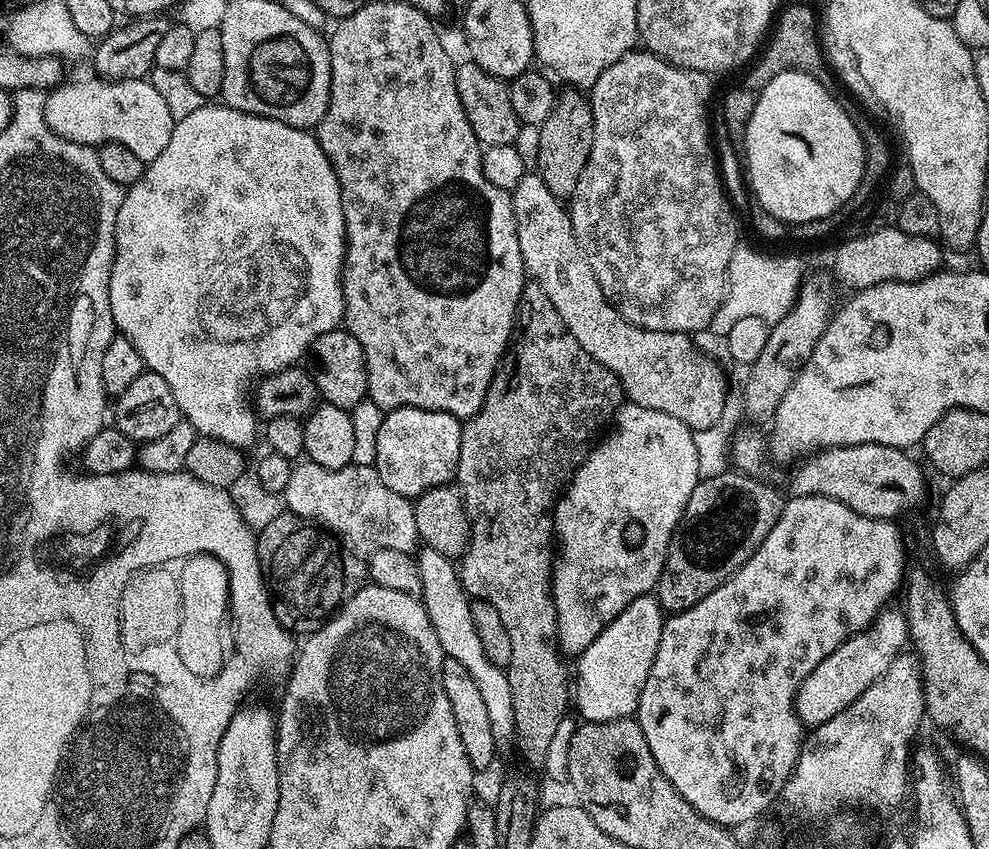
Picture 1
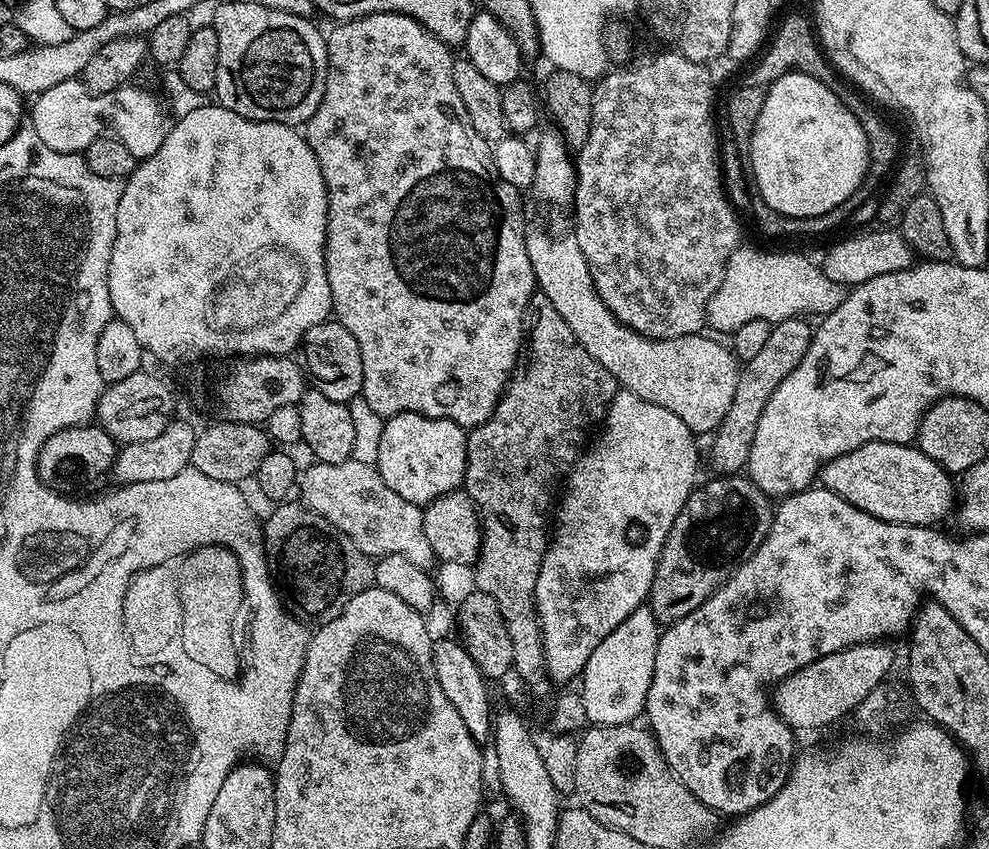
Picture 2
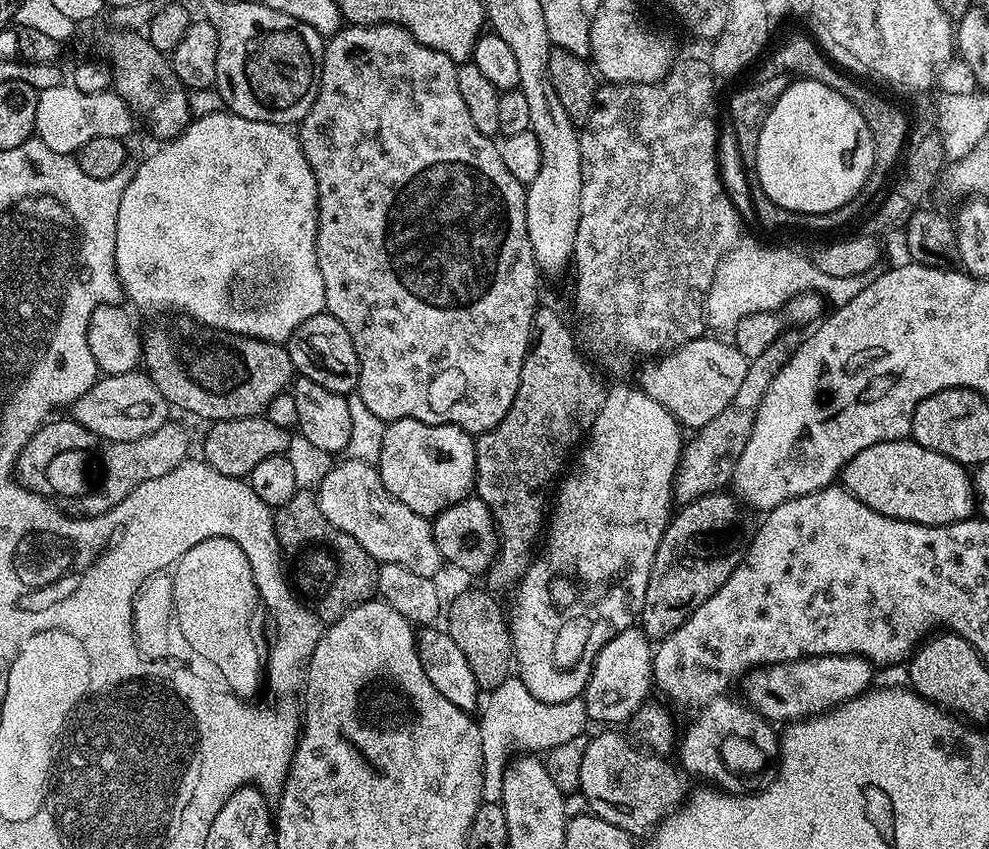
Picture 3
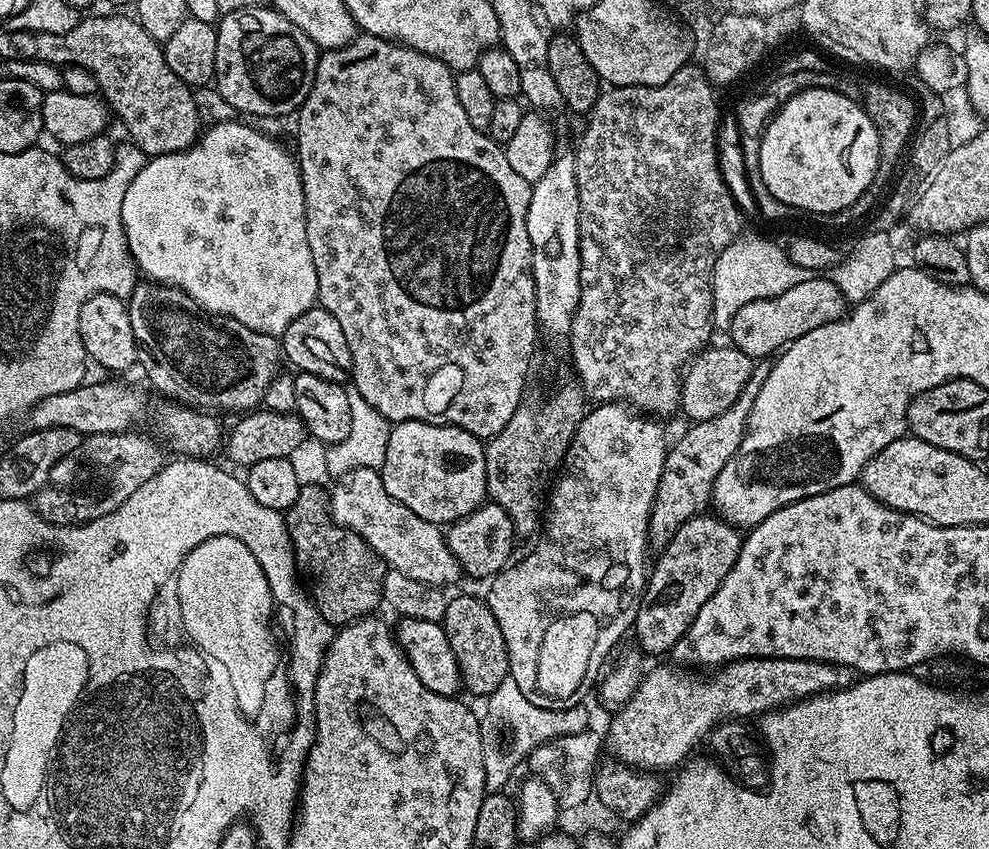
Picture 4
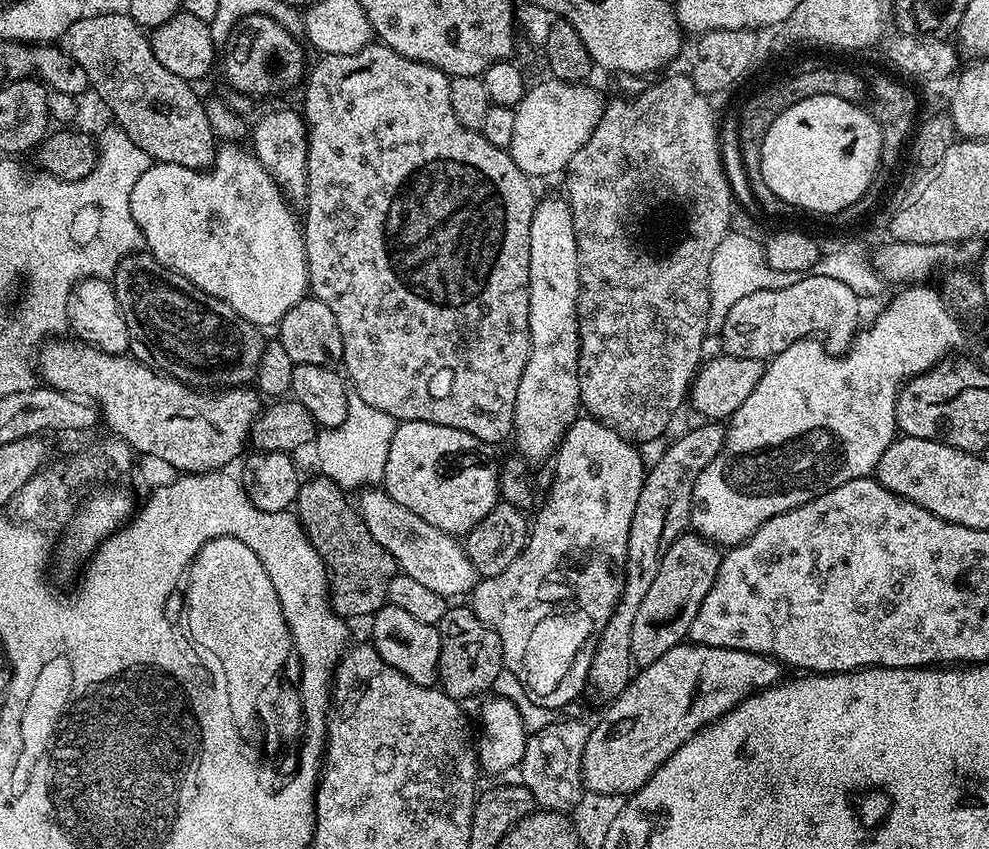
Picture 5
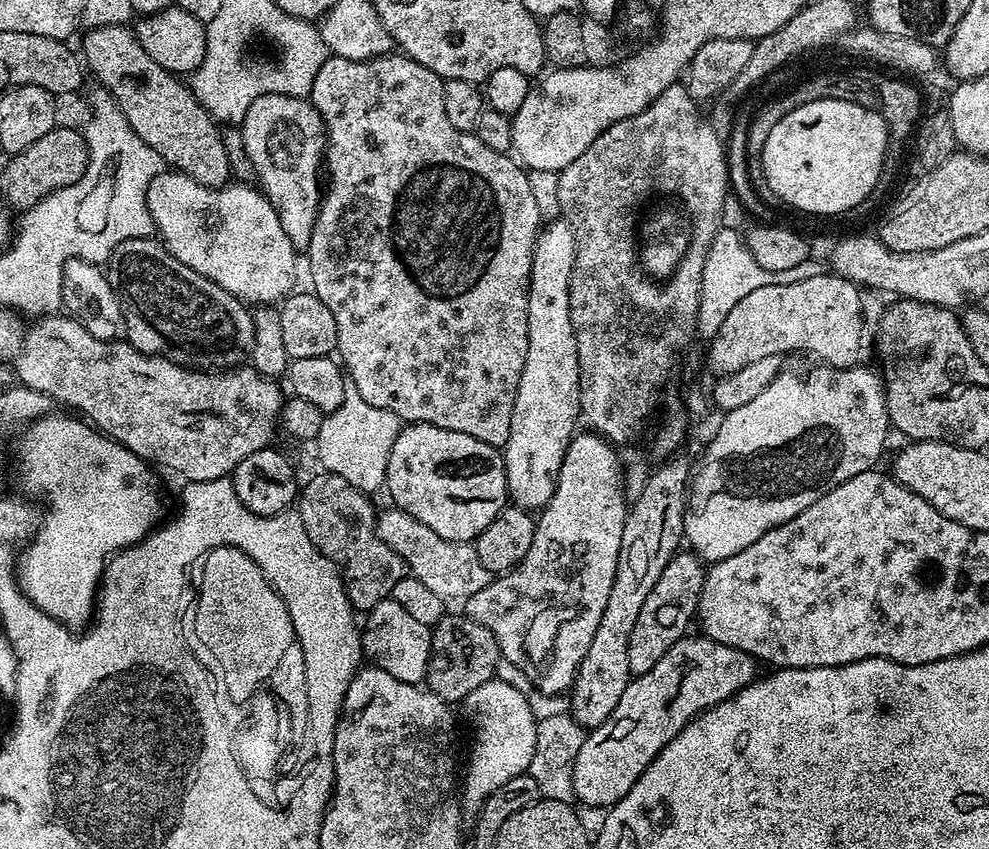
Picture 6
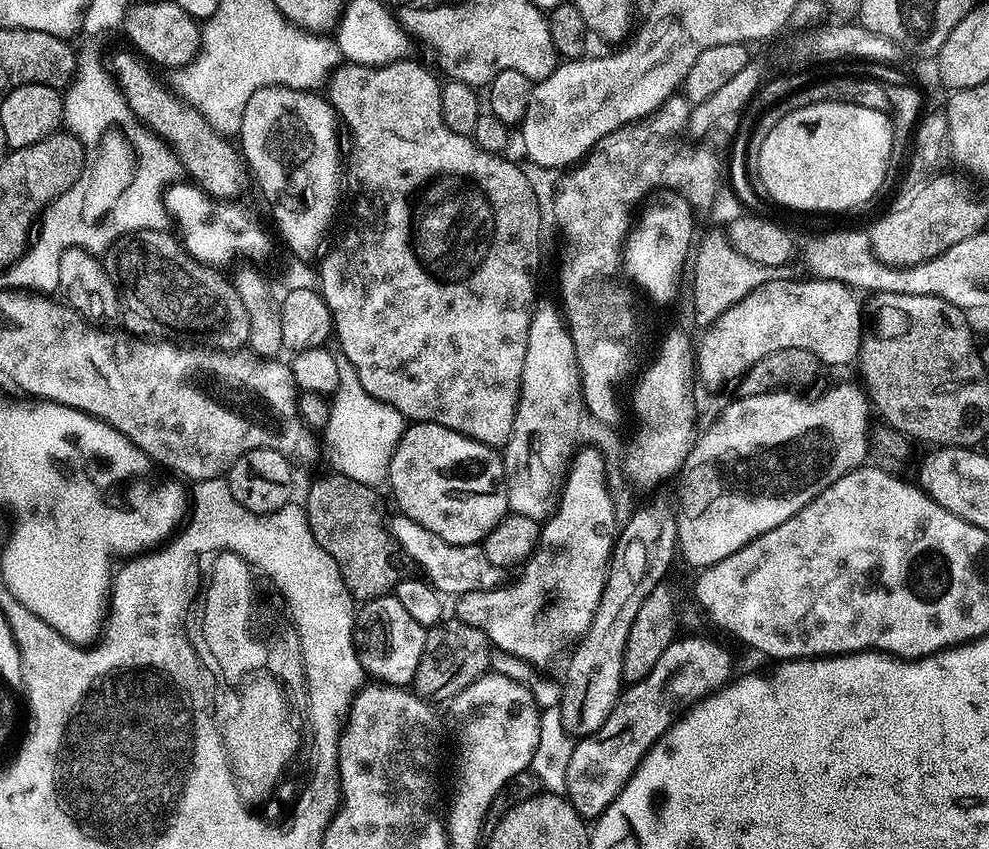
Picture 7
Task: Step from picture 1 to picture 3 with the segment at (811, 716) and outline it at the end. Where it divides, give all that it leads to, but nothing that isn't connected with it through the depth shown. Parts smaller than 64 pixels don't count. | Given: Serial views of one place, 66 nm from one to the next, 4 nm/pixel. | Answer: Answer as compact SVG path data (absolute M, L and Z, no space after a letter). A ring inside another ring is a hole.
M804 656L781 664L765 664L743 677L743 699L769 722L807 720L869 691L874 684L872 671L874 665L866 656Z

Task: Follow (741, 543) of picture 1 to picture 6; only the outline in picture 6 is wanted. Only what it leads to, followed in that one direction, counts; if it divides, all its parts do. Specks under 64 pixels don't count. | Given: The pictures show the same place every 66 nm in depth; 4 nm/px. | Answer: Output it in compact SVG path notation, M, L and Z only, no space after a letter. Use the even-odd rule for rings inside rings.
M691 550L677 551L670 558L666 570L662 570L662 578L654 582L654 590L646 594L646 602L642 602L642 611L634 622L634 630L630 630L630 646L626 646L626 662L632 676L646 674L646 670L654 670L654 665L674 642L678 642L689 631L688 623L694 620L700 607L700 591L704 585L705 561Z

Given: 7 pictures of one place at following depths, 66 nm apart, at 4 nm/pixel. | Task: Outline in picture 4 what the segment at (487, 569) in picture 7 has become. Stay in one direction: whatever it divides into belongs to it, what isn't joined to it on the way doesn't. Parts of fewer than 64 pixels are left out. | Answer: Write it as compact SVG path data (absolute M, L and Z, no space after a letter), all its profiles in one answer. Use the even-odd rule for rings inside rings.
M354 468L330 488L330 511L332 519L358 534L370 545L389 568L407 574L418 582L437 586L449 586L461 579L460 563L450 550L441 525L418 518L414 510L402 506L390 494L386 494L379 471L374 468Z

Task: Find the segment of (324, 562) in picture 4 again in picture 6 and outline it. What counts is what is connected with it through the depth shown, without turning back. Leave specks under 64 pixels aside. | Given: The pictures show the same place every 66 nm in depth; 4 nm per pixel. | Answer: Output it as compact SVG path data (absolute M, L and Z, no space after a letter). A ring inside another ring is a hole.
M320 472L317 476L310 477L305 484L303 481L298 492L298 511L302 526L306 526L306 534L310 534L310 542L314 542L314 546L318 546L318 550L336 564L353 609L367 610L373 608L378 601L391 597L396 583L406 575L404 560L376 535L378 512L377 509L372 509L366 493L359 492L346 477L339 476L336 472Z

